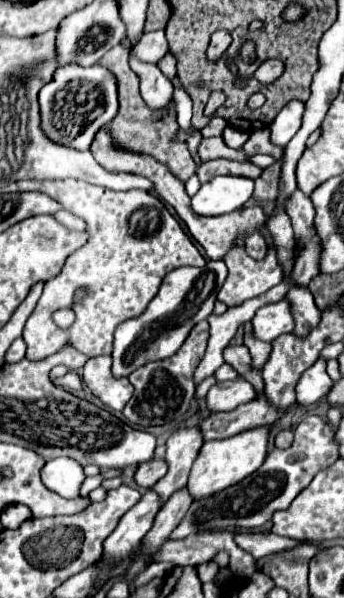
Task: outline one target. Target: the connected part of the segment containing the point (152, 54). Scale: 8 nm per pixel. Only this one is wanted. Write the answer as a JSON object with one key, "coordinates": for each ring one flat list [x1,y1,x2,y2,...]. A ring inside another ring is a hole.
{"coordinates":[[164,30,144,33,140,39,140,43,134,47,134,55,138,59,142,59,142,62,152,64,157,64,162,59,162,55,168,53,168,51,169,48],[154,41,160,41,160,43,154,43]]}

